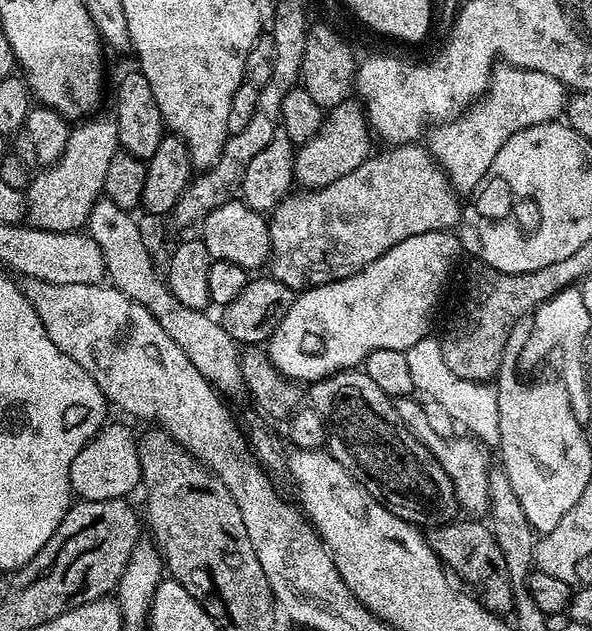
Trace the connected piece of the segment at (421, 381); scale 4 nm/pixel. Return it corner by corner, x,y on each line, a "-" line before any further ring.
433,336
424,337
406,351
409,370
412,371
416,391
444,406
451,419
464,431
488,447
500,442
500,408
497,406
497,390
484,381
461,378
446,365
442,343

